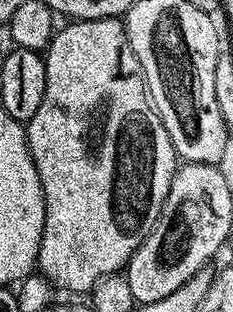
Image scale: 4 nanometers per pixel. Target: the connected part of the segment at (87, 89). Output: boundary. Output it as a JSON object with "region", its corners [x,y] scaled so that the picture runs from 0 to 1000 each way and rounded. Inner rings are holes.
{"region":[[[464,54],[459,61],[408,61],[403,67],[318,64],[283,93],[249,90],[210,128],[206,157],[189,160],[193,189],[193,301],[185,330],[150,356],[142,378],[107,401],[107,442],[124,452],[124,494],[150,522],[150,548],[167,561],[167,587],[185,599],[185,638],[193,641],[193,724],[159,808],[155,859],[197,901],[240,910],[262,926],[300,926],[313,939],[378,942],[433,888],[468,875],[519,875],[549,853],[571,811],[605,782],[622,756],[648,740],[665,702],[682,702],[682,676],[700,663],[700,638],[734,599],[742,558],[768,538],[768,506],[742,481],[734,446],[691,391],[691,372],[657,346],[639,321],[639,292],[622,282],[622,244],[614,215],[579,176],[579,163],[554,135],[554,115],[536,109],[532,64]]]}

